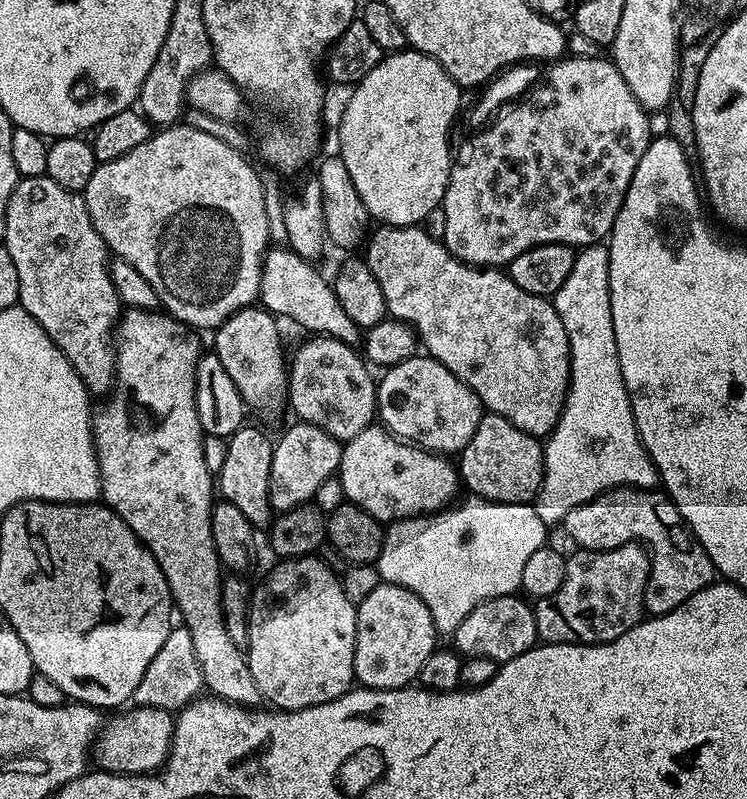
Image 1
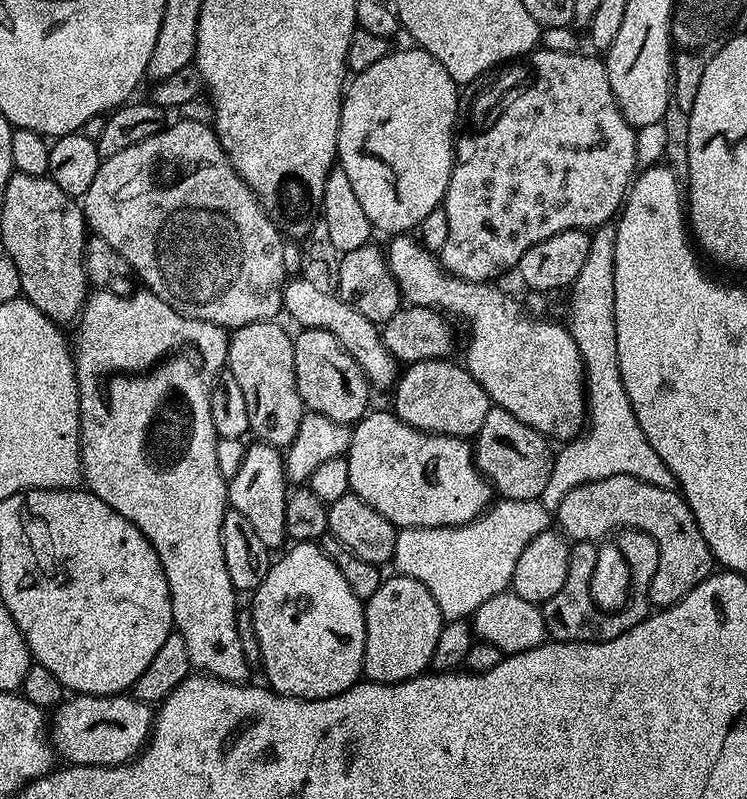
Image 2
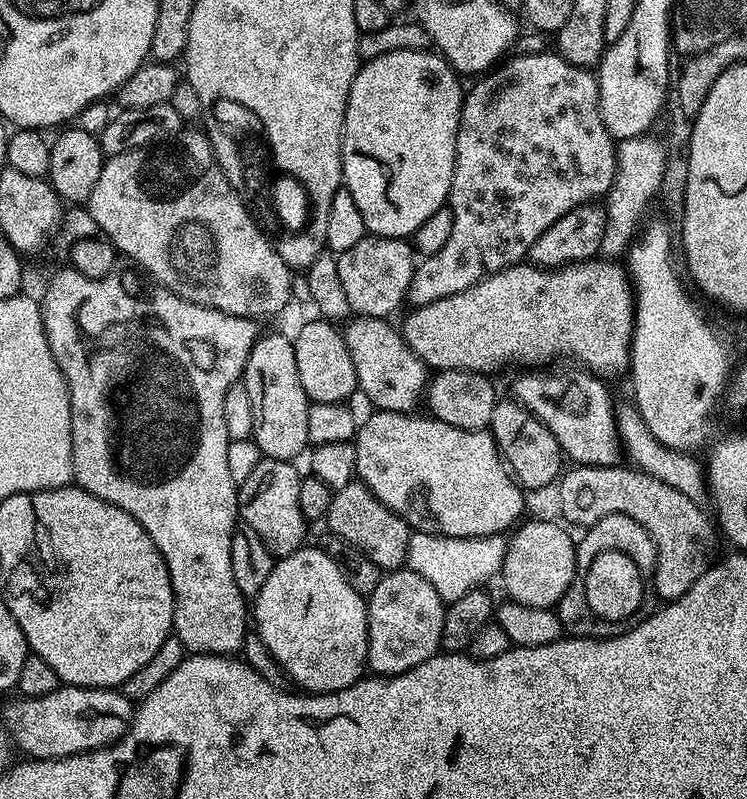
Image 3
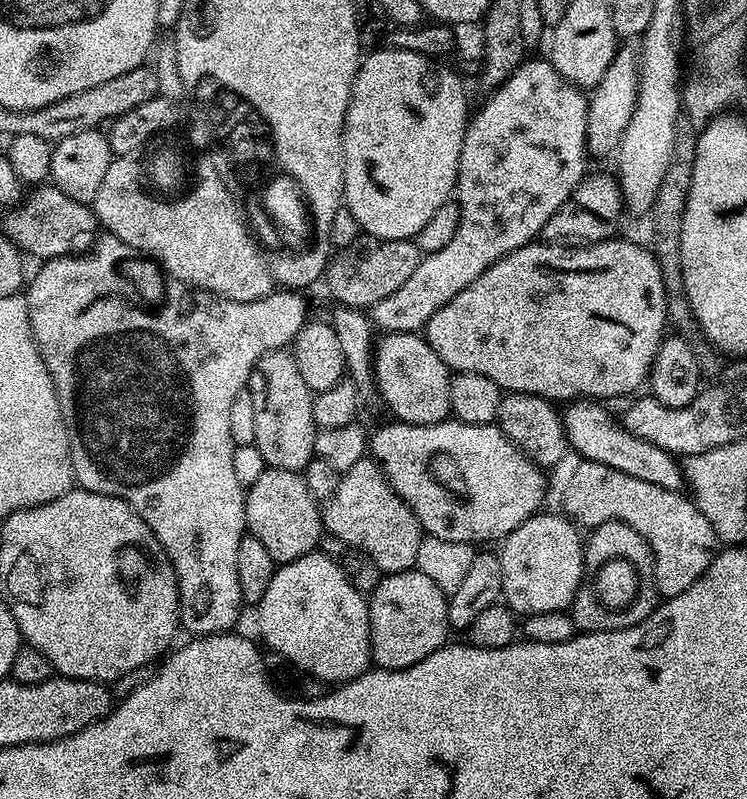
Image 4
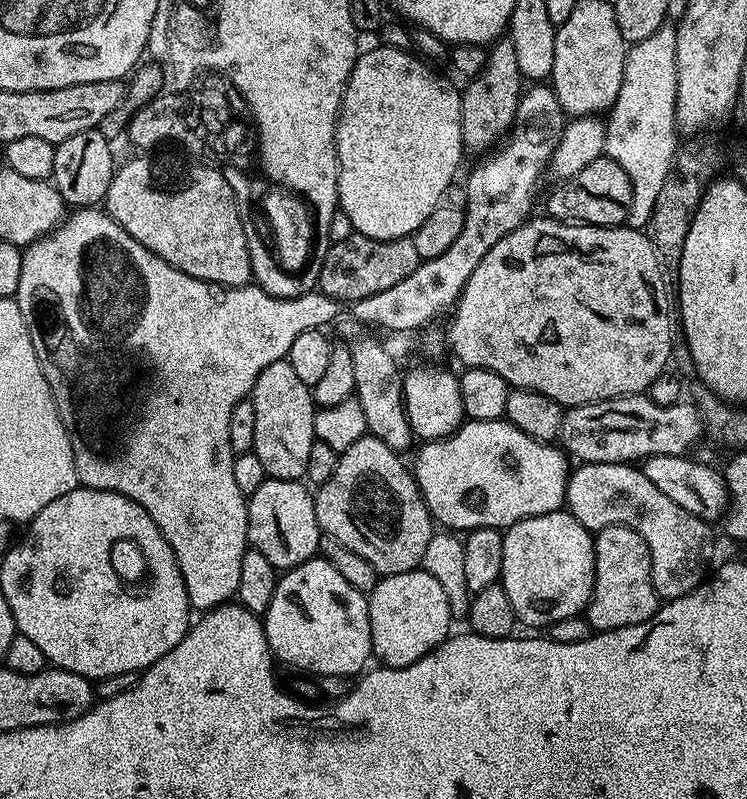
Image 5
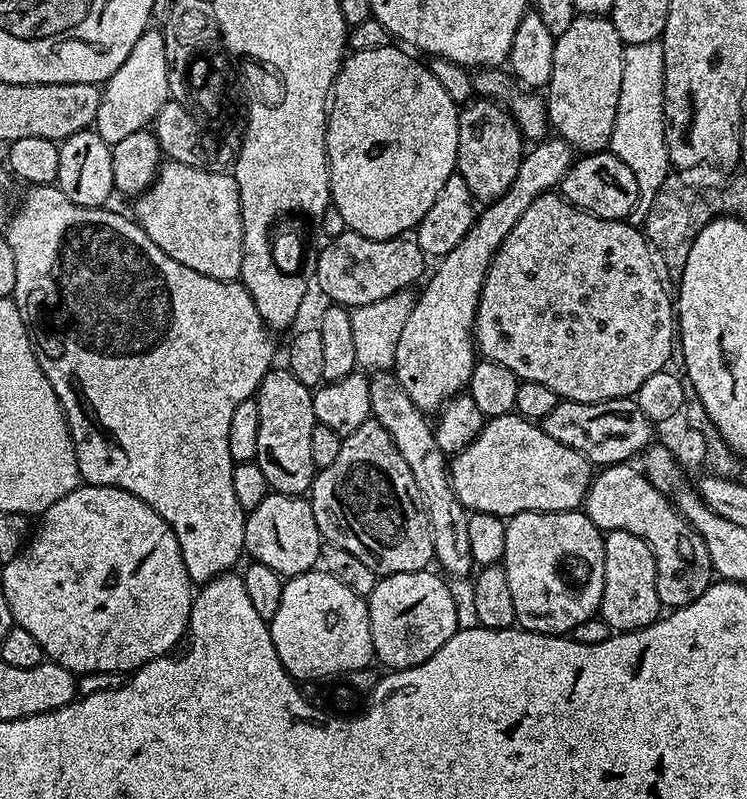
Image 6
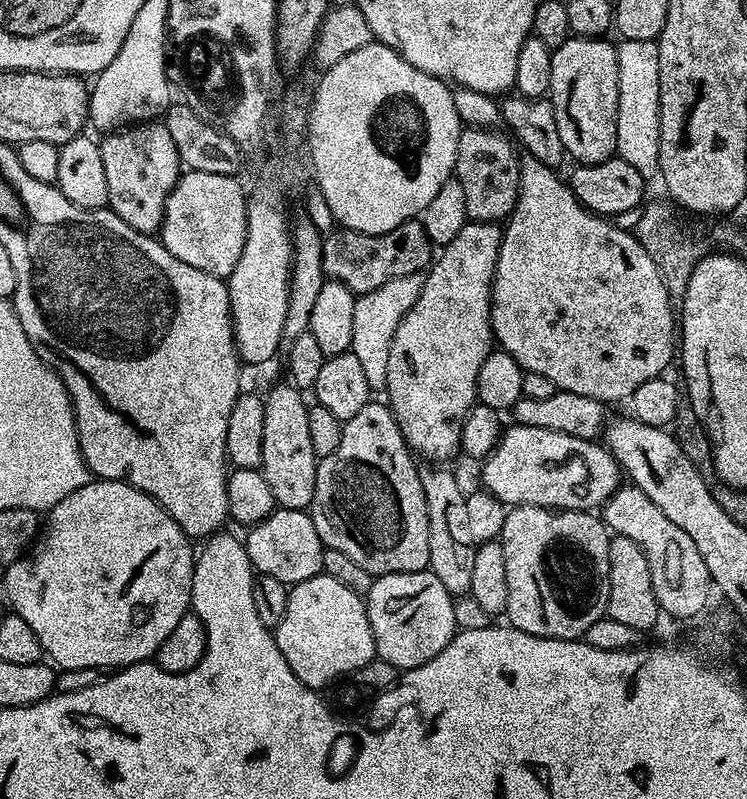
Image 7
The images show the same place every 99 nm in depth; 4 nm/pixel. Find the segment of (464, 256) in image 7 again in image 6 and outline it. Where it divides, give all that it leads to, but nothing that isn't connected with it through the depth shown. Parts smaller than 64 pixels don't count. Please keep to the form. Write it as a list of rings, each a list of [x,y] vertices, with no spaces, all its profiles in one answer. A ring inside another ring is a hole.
[[[549,138],[533,143],[520,158],[518,174],[514,182],[510,182],[510,190],[506,190],[506,194],[502,194],[487,206],[481,207],[462,240],[445,256],[439,257],[437,264],[440,265],[433,270],[432,277],[430,277],[431,272],[427,277],[429,280],[424,293],[420,292],[415,297],[415,304],[402,328],[402,334],[398,337],[396,353],[393,354],[394,375],[398,378],[402,390],[410,396],[410,402],[414,402],[414,406],[420,408],[421,412],[435,413],[443,408],[453,396],[459,396],[467,389],[470,374],[478,359],[478,349],[474,343],[476,307],[480,301],[490,262],[499,250],[500,243],[506,238],[506,234],[514,230],[514,222],[518,222],[518,218],[526,214],[526,206],[530,206],[530,202],[534,202],[534,198],[538,198],[543,192],[553,191],[573,163],[574,149],[565,140]]]

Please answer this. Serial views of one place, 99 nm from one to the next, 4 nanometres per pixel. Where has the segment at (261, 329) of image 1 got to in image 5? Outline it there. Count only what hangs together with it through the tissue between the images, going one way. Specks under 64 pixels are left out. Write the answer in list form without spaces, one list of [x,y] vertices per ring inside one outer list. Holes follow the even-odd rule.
[[[287,359],[274,362],[258,374],[250,399],[254,402],[254,446],[252,451],[262,462],[265,473],[274,480],[299,480],[306,477],[306,462],[310,446],[317,440],[314,418],[318,411],[312,399],[312,389],[298,378]]]

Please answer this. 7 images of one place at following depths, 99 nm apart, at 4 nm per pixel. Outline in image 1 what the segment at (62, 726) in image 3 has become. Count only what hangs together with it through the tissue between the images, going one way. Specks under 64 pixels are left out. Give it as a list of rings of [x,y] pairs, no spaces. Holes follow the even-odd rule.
[[[139,706],[129,707],[121,711],[114,720],[110,721],[101,729],[94,745],[94,760],[101,769],[106,772],[115,772],[118,776],[146,776],[159,772],[167,763],[171,754],[172,738],[175,734],[176,721],[173,713],[157,708],[142,708]]]

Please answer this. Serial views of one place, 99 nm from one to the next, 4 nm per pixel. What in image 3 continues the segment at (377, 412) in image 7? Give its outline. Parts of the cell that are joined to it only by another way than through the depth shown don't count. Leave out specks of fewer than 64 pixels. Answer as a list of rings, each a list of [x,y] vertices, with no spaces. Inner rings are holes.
[[[353,482],[334,493],[326,517],[327,531],[342,537],[350,546],[362,550],[370,562],[382,570],[400,570],[408,563],[408,547],[413,529],[394,510],[390,510],[365,484]]]

